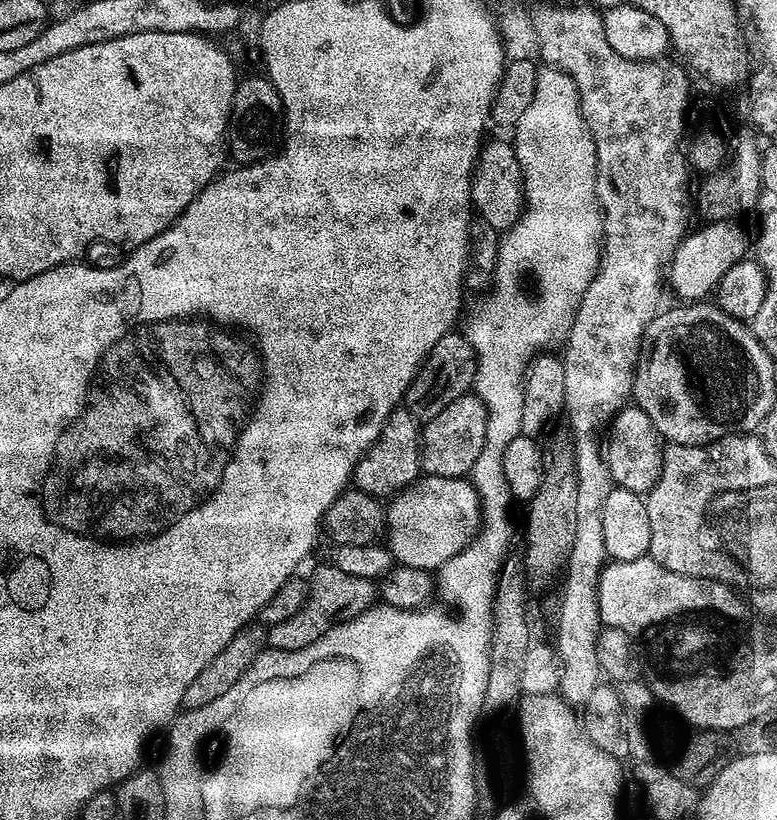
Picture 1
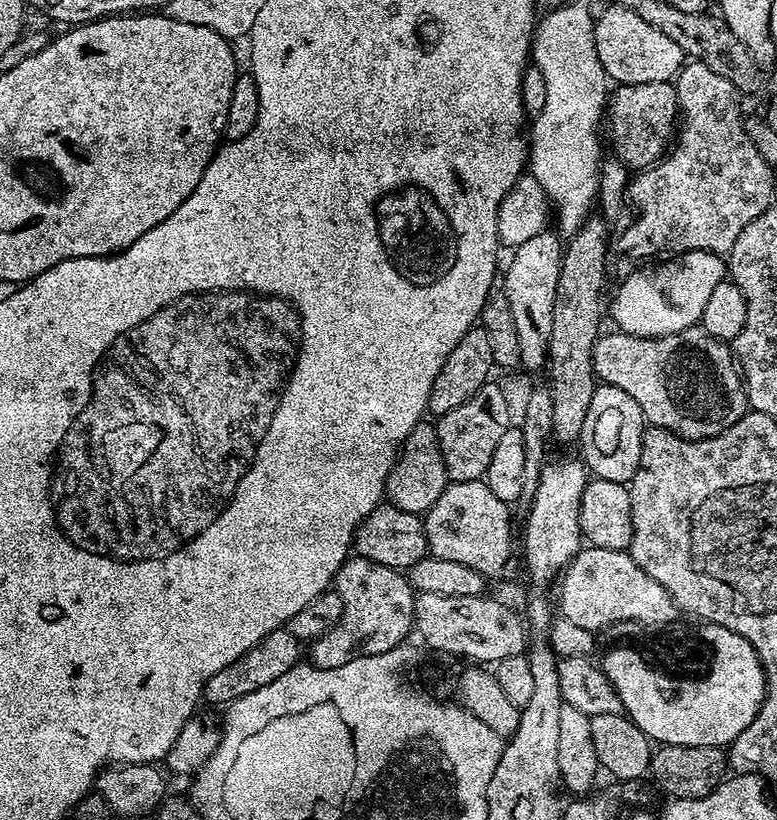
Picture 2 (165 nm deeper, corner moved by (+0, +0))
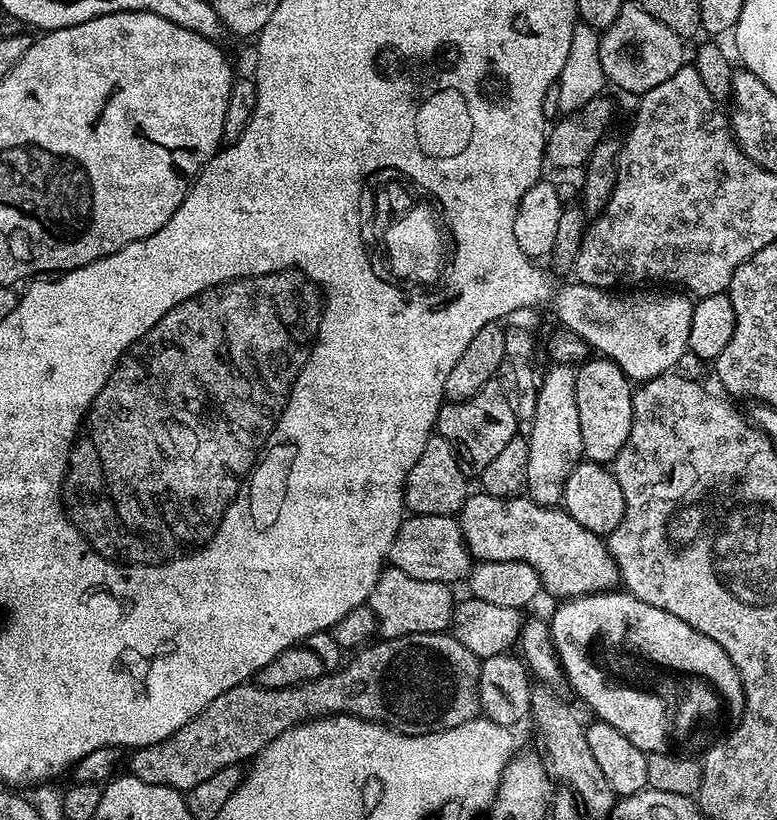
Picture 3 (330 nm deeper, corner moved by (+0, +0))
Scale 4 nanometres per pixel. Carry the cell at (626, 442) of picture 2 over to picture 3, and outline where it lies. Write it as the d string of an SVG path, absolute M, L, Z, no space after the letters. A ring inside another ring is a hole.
M589 358L576 368L578 419L582 421L583 459L594 464L611 465L618 450L626 446L632 425L633 381L613 360ZM596 359L596 360L595 360Z

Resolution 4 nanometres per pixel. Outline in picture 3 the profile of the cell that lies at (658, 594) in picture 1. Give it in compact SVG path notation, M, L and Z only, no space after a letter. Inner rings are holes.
M476 490L464 503L458 519L468 550L477 561L526 562L534 566L543 591L560 596L556 598L610 592L620 584L620 571L607 543L586 526L578 526L563 507L539 504L524 494L503 500Z

